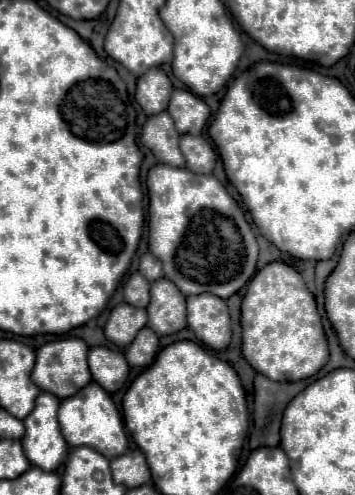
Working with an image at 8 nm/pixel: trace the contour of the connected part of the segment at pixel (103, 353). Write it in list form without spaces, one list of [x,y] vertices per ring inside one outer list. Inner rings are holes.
[[[93,347],[89,351],[89,369],[93,379],[109,393],[119,391],[129,375],[129,363],[125,355],[107,347]]]

